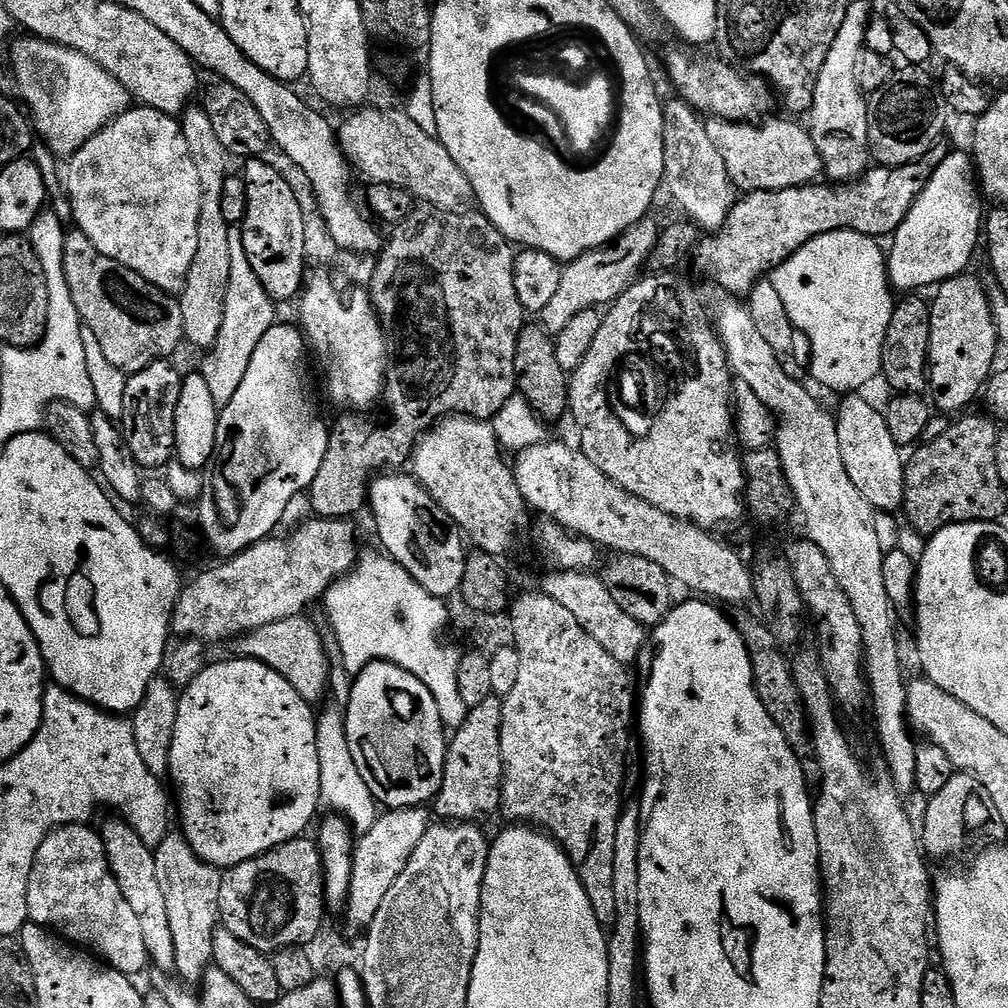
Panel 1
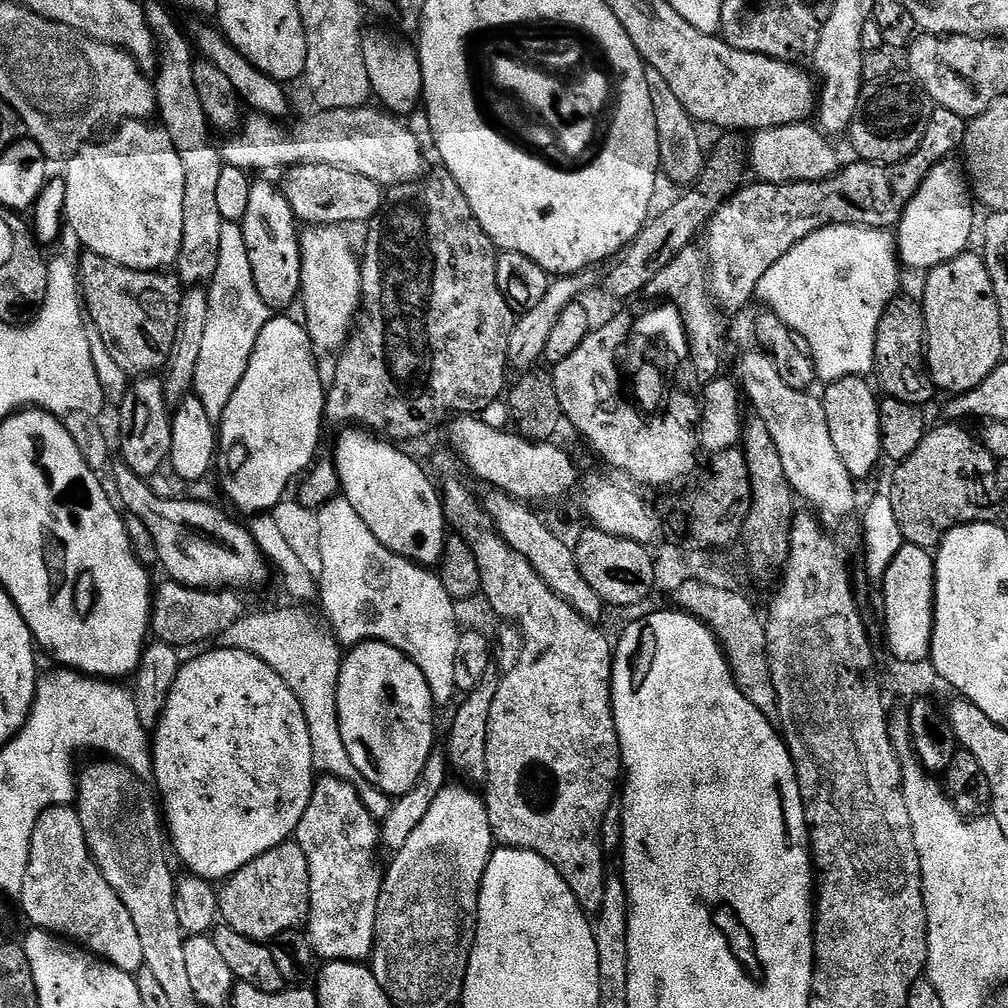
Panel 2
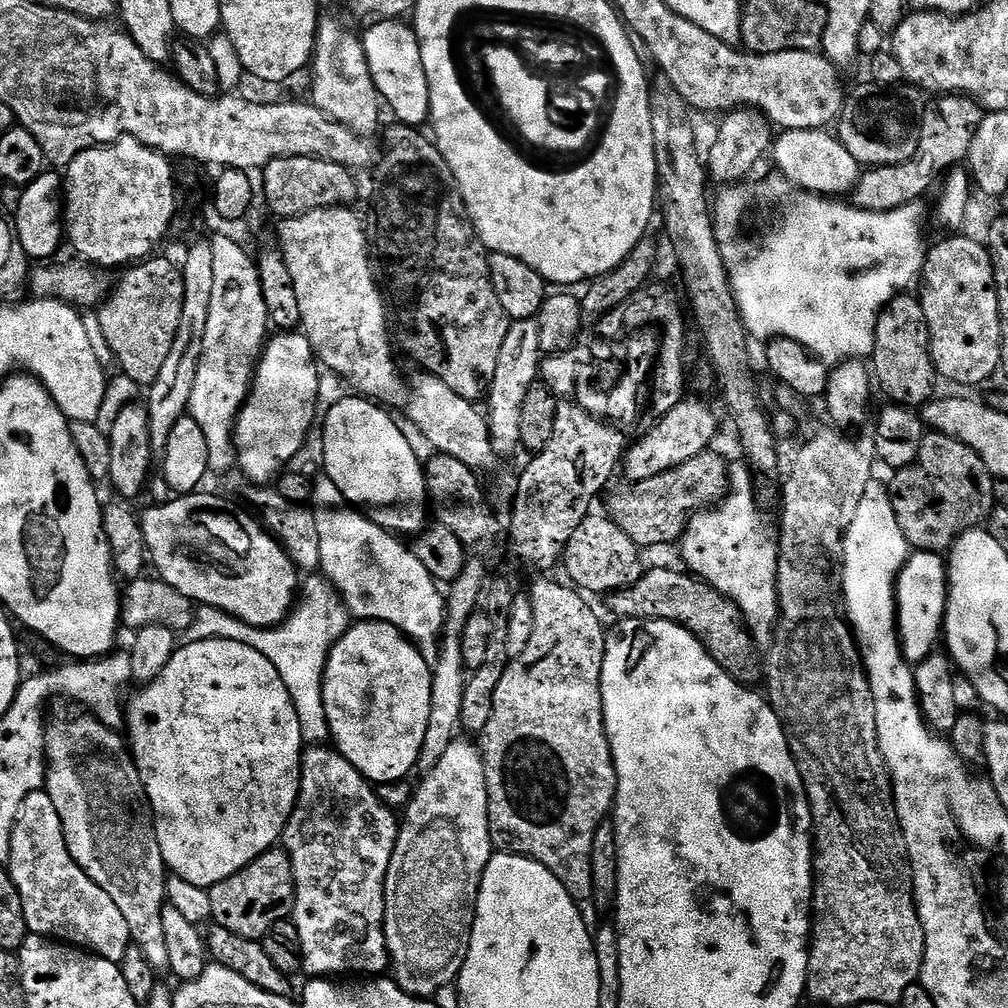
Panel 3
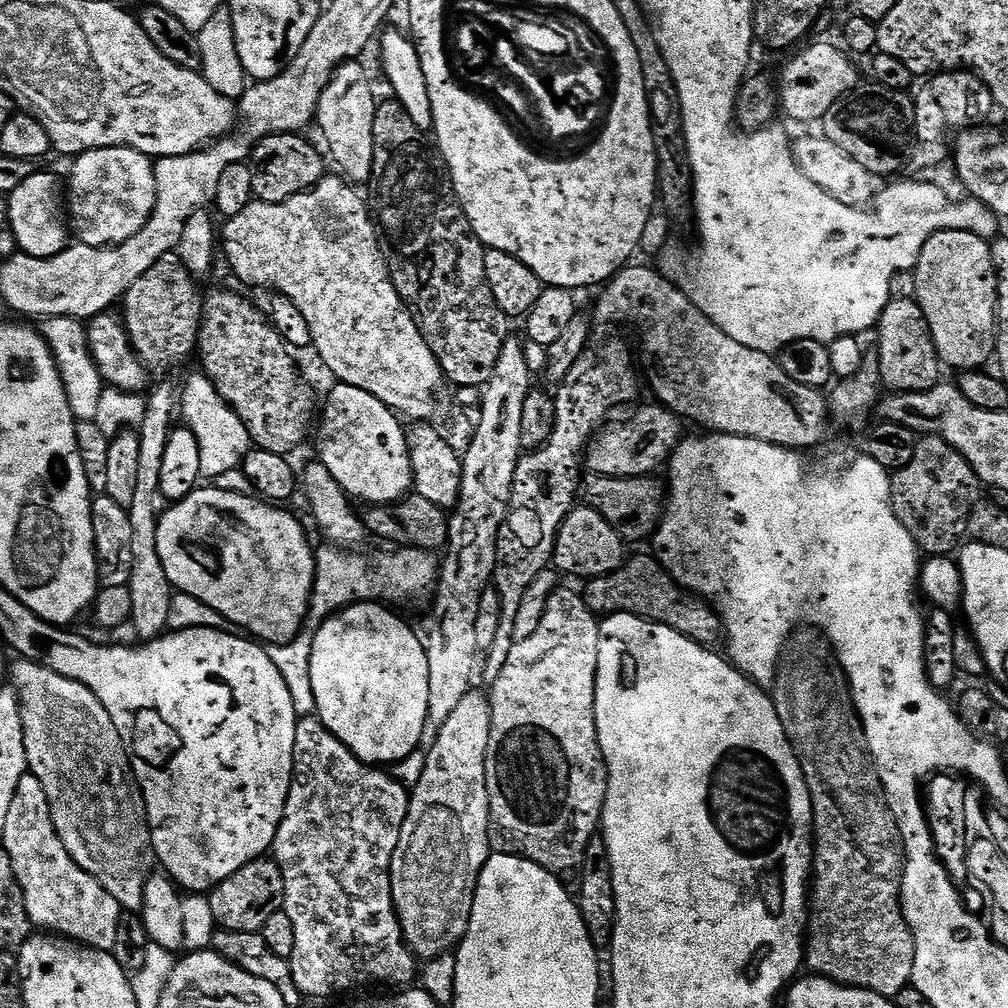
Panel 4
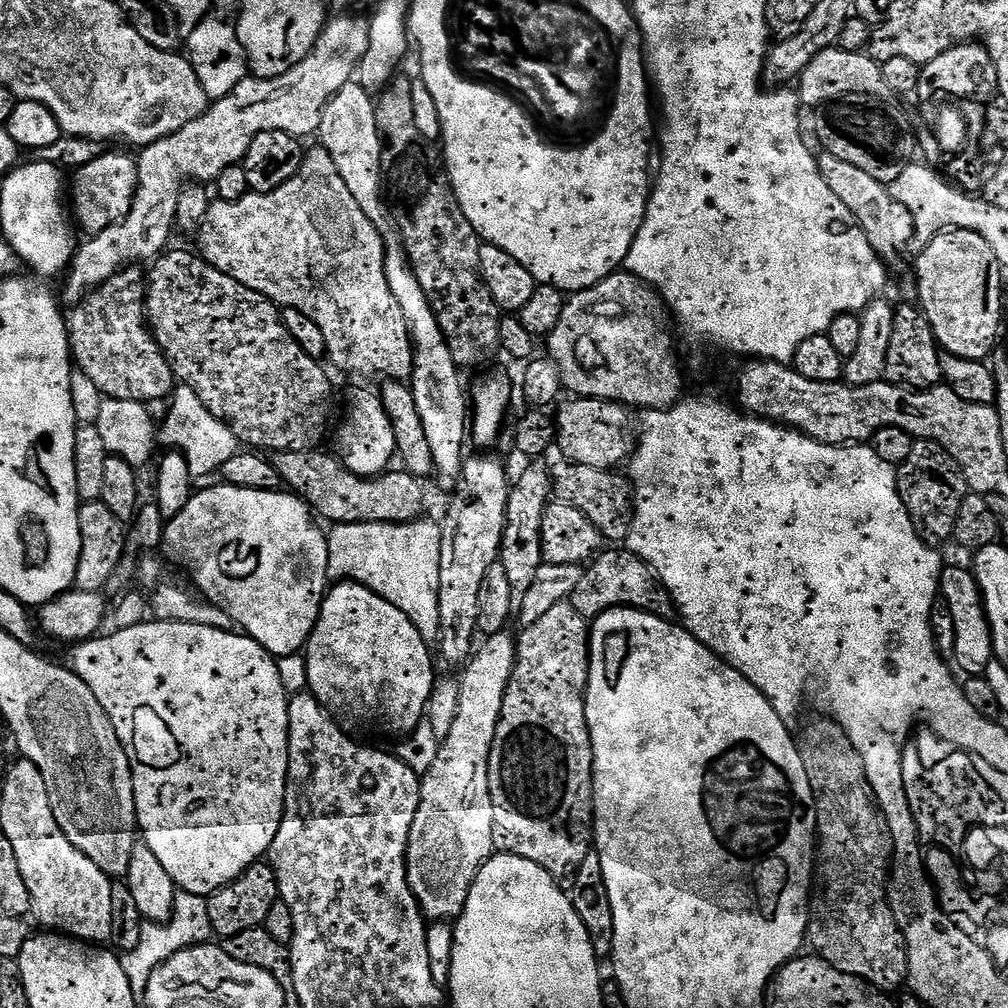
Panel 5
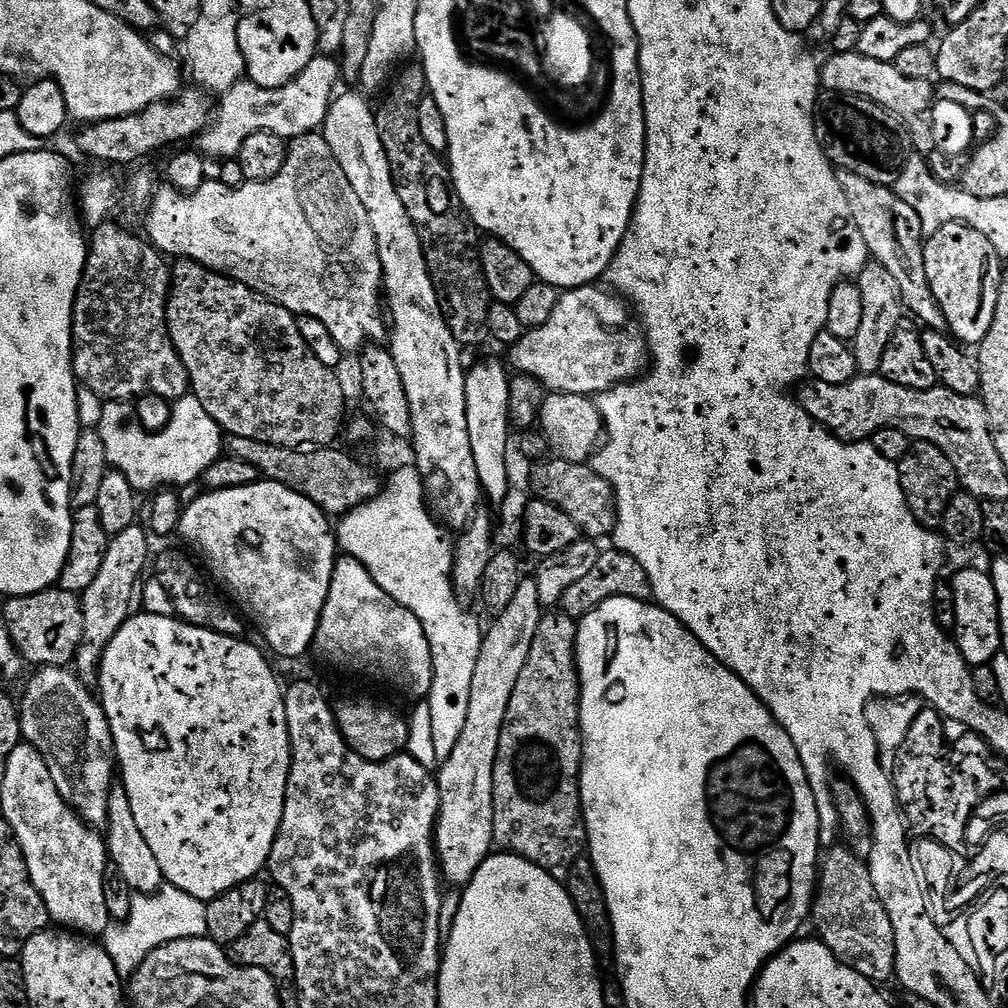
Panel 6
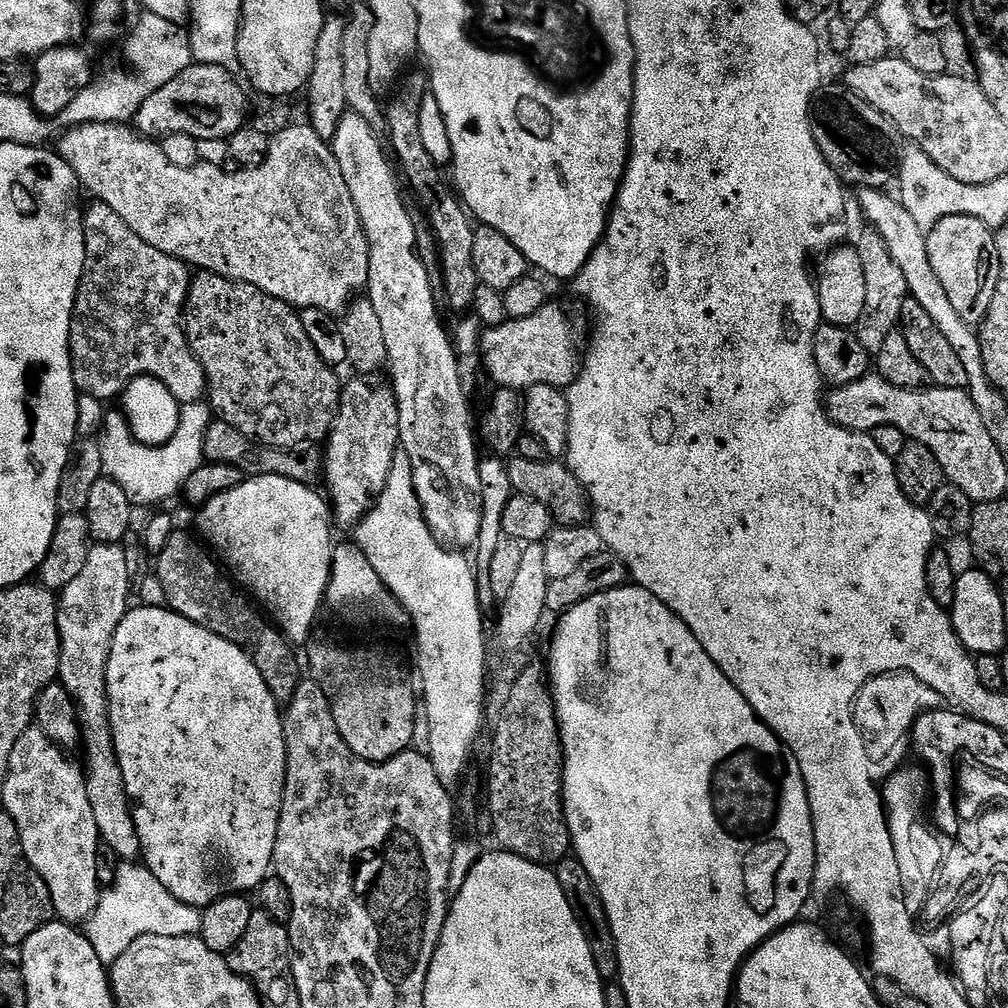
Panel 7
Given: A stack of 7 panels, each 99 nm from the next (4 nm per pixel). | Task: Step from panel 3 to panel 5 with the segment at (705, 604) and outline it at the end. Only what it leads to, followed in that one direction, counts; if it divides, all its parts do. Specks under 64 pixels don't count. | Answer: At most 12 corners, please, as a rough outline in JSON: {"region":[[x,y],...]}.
{"region":[[627,550],[601,551],[570,602],[589,622],[611,608],[665,618],[672,596]]}

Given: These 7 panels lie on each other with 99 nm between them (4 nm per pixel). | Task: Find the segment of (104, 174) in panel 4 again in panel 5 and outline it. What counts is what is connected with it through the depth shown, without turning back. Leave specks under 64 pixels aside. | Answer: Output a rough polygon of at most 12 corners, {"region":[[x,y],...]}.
{"region":[[111,152],[75,169],[70,208],[88,234],[130,214],[136,160]]}

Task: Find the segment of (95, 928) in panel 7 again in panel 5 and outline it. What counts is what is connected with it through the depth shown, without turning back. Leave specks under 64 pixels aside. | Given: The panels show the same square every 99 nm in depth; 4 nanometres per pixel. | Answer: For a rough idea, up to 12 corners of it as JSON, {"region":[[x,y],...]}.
{"region":[[177,891],[171,920],[123,953],[143,994],[162,962],[213,936],[207,899]]}

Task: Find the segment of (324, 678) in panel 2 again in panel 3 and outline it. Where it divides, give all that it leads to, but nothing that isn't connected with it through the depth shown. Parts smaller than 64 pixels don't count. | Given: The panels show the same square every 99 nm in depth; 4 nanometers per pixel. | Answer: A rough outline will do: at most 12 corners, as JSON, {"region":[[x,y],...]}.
{"region":[[312,574],[294,611],[255,628],[200,606],[182,636],[242,642],[274,662],[305,745],[330,740],[324,671],[350,613]]}

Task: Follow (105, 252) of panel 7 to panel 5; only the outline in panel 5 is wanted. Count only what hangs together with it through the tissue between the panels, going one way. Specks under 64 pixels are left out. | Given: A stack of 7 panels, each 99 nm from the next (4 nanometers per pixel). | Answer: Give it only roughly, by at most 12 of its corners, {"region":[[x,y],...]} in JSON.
{"region":[[129,266],[70,312],[75,367],[110,400],[171,397],[146,276]]}

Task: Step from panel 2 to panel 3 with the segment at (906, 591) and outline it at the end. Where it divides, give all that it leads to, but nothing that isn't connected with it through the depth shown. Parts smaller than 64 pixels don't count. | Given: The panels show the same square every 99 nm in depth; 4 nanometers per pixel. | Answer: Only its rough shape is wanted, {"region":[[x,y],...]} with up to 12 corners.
{"region":[[913,551],[896,577],[896,627],[909,664],[944,631],[948,565]]}

